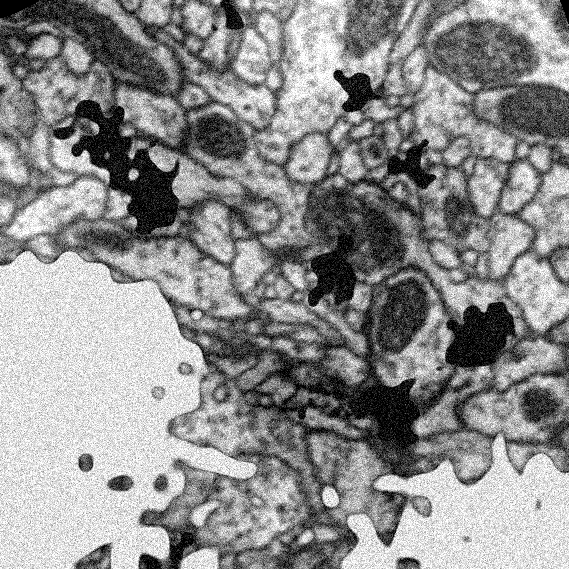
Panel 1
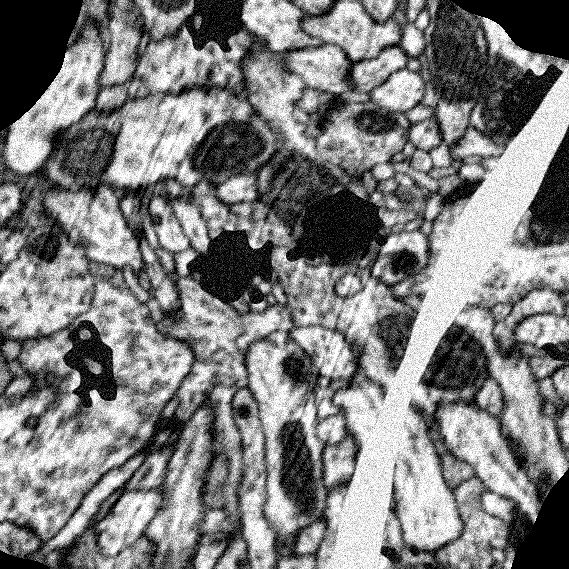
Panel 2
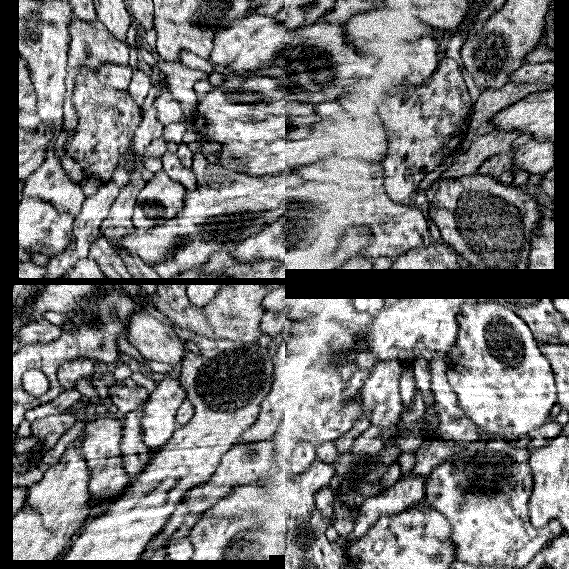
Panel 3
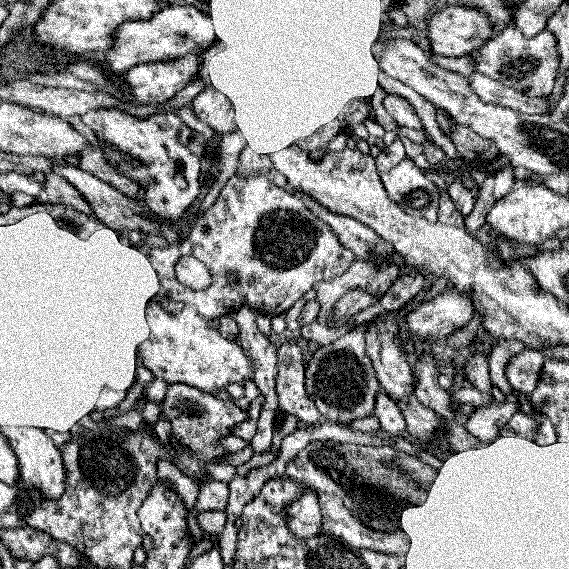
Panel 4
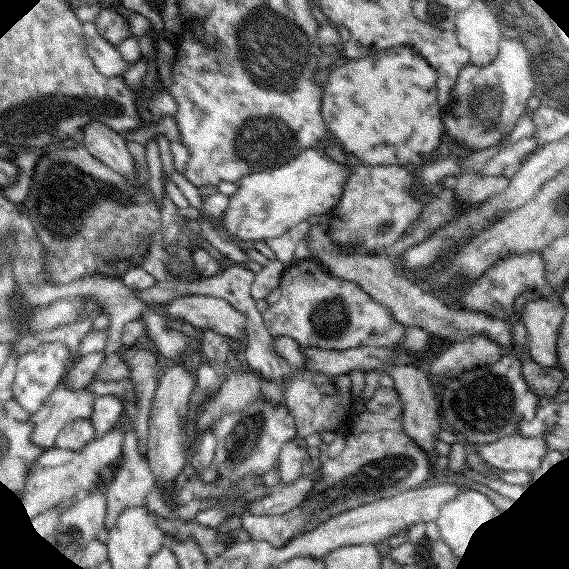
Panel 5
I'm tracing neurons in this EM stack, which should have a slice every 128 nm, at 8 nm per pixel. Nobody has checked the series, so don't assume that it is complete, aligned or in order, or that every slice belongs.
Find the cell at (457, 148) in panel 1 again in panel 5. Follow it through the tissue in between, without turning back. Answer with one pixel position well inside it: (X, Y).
(284, 499)

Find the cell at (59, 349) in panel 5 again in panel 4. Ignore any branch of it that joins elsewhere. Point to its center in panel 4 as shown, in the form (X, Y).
(521, 429)

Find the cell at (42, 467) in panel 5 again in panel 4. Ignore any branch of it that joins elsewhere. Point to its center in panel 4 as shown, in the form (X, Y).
(350, 182)

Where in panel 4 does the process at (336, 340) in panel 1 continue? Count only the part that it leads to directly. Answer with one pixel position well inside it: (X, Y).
(292, 399)

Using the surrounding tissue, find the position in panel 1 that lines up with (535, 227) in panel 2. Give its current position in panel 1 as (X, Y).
(360, 67)

